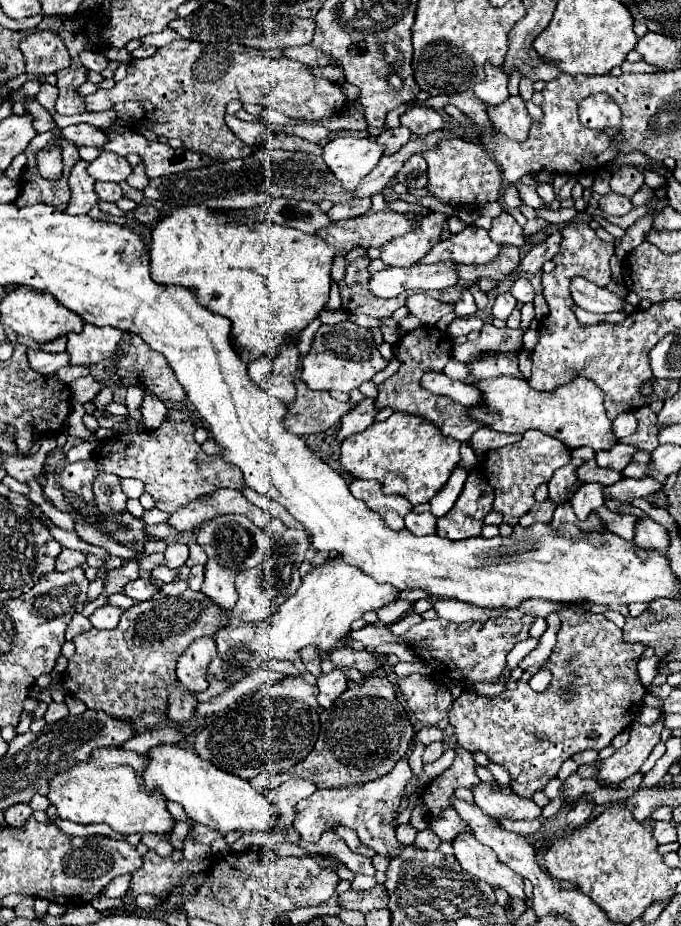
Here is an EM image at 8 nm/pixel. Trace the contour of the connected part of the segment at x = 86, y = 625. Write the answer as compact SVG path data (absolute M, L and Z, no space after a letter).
M74 612L70 624L68 624L68 632L66 632L66 638L68 640L74 640L74 636L78 634L84 634L84 632L90 632L92 630L92 624L84 614Z

